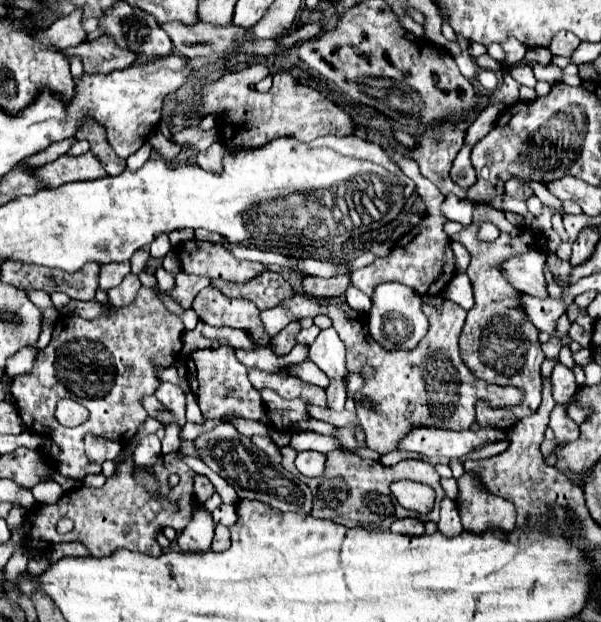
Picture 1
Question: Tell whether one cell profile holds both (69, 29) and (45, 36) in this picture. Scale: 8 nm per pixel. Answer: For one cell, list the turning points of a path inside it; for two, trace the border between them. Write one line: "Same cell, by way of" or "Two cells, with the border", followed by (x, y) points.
Same cell, by way of (57, 34)

